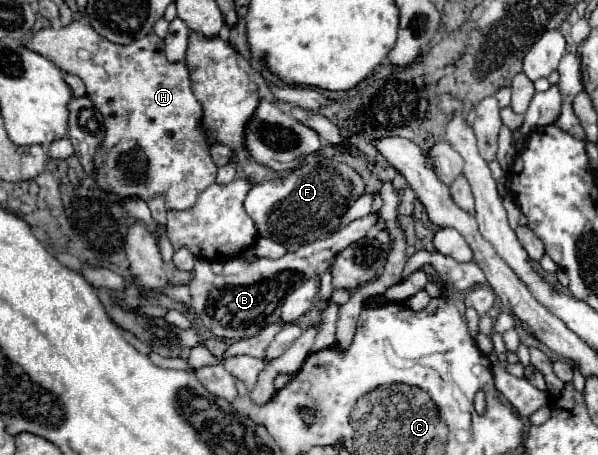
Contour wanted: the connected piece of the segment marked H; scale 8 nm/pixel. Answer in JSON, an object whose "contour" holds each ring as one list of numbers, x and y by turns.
{"contour":[[72,21,60,29,40,29,32,39,22,41,24,47,52,59,62,71,78,75,84,85,88,99,104,115,106,137,96,151,96,183,102,191,110,193,110,201,120,201,128,195,140,195,148,201,152,195,164,195,168,209,190,209,194,207,198,195,208,189,218,167,214,165,206,135,202,129,202,105,192,93,190,75,186,63,170,63,164,55,164,41,148,33,142,39,134,39,128,45,116,45,102,35,98,35,88,21]]}

